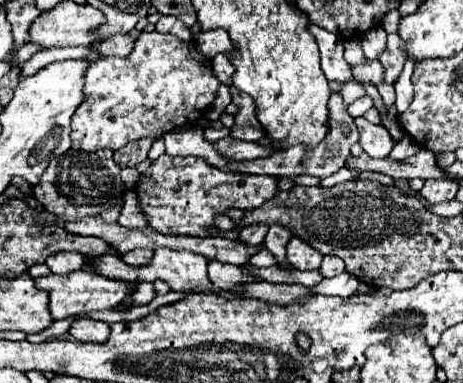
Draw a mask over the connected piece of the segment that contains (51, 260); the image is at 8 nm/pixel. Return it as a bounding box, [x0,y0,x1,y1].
[46,252,84,274]

